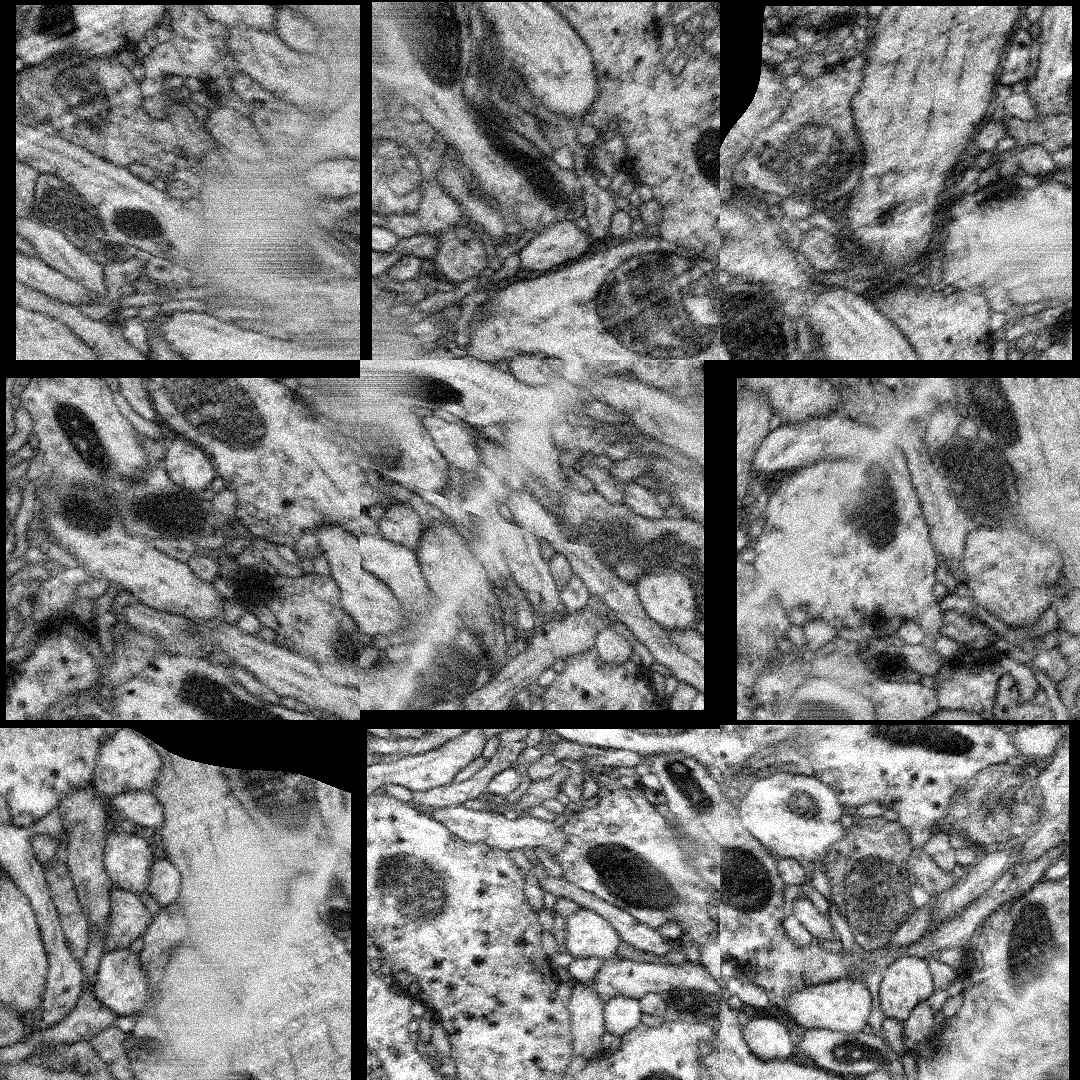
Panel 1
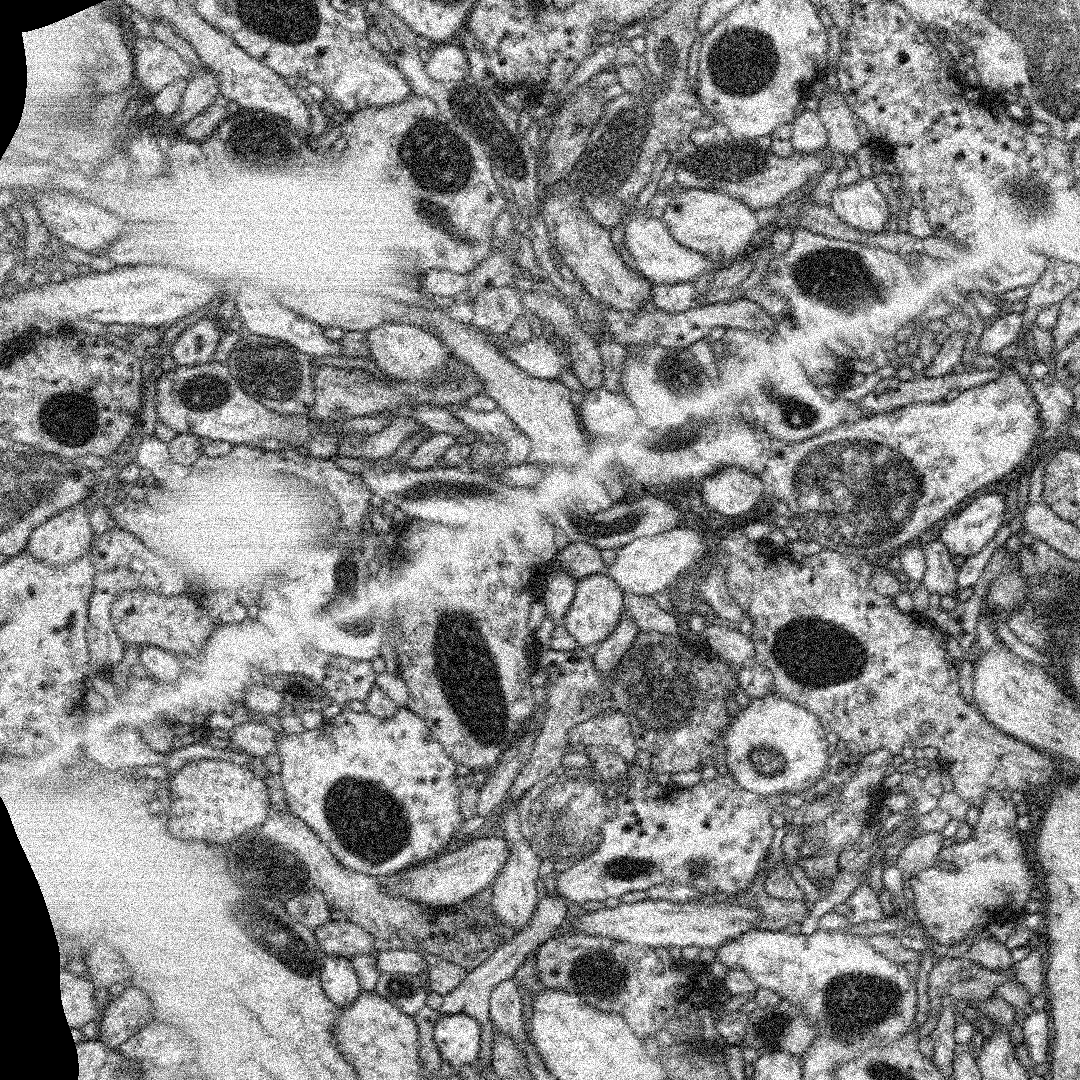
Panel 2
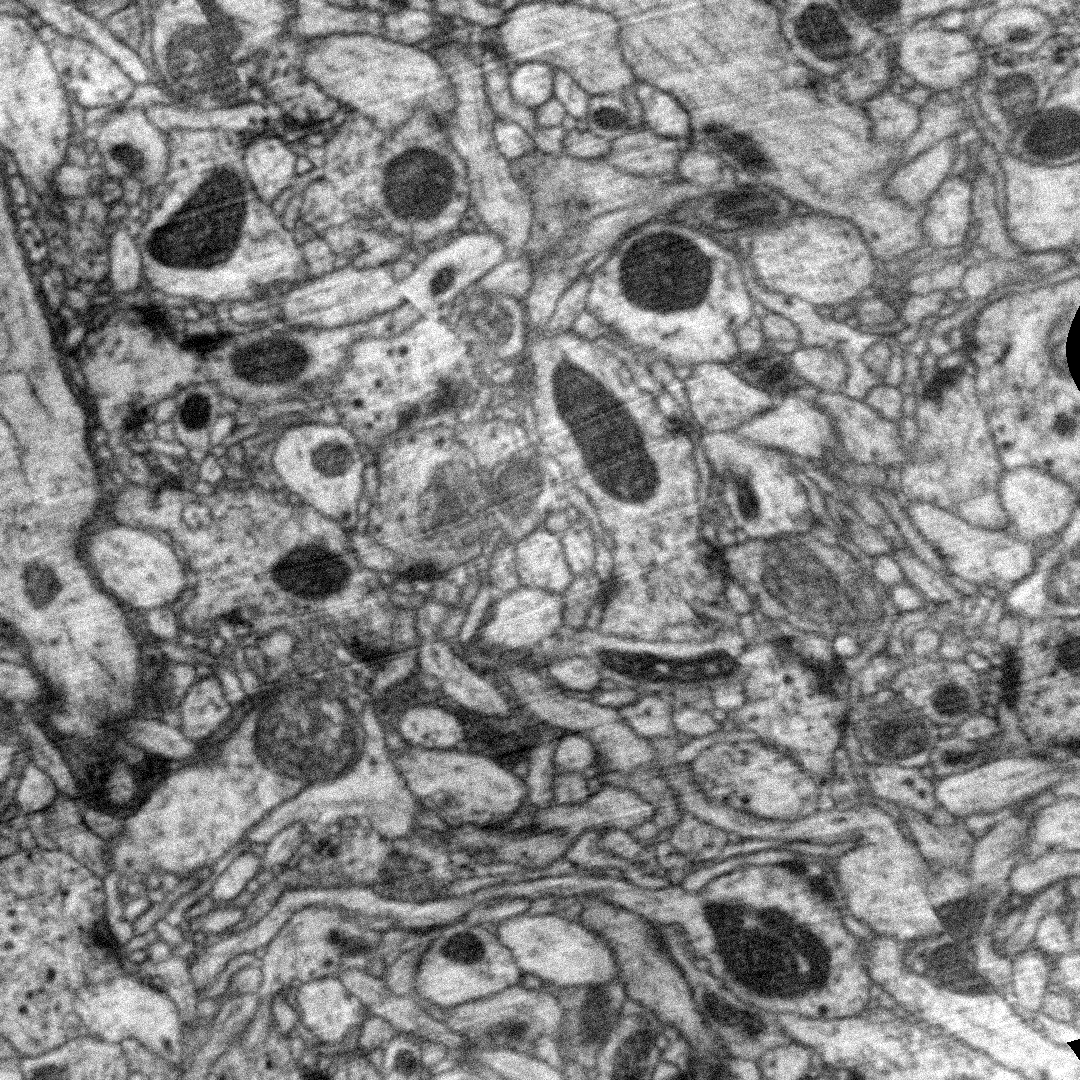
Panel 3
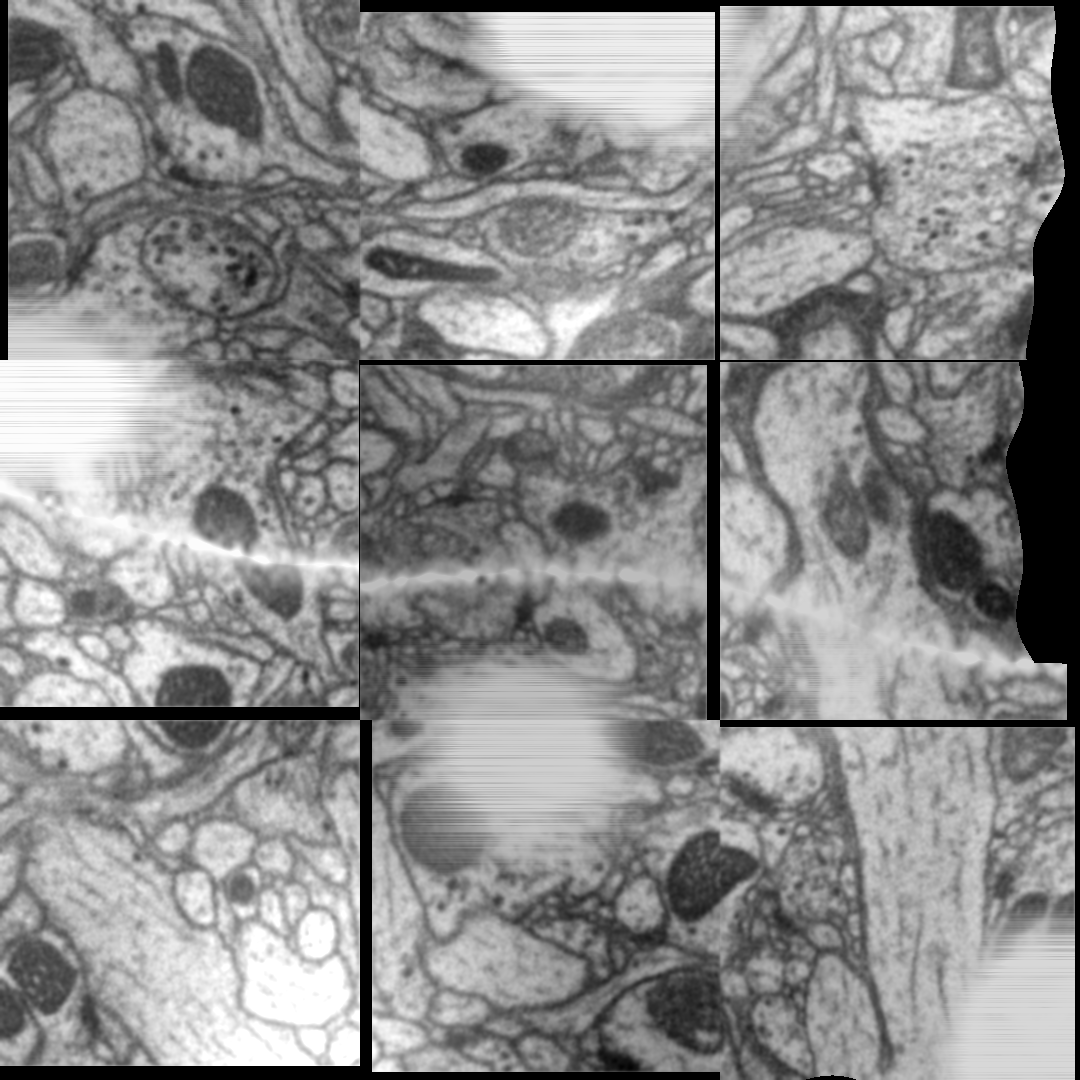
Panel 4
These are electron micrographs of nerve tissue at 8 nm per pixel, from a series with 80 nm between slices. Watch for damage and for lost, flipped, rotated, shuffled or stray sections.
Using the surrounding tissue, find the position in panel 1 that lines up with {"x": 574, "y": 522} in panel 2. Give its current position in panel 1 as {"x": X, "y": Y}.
{"x": 895, "y": 1073}

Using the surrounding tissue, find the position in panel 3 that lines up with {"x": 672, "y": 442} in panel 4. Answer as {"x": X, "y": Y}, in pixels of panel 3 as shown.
{"x": 234, "y": 647}

